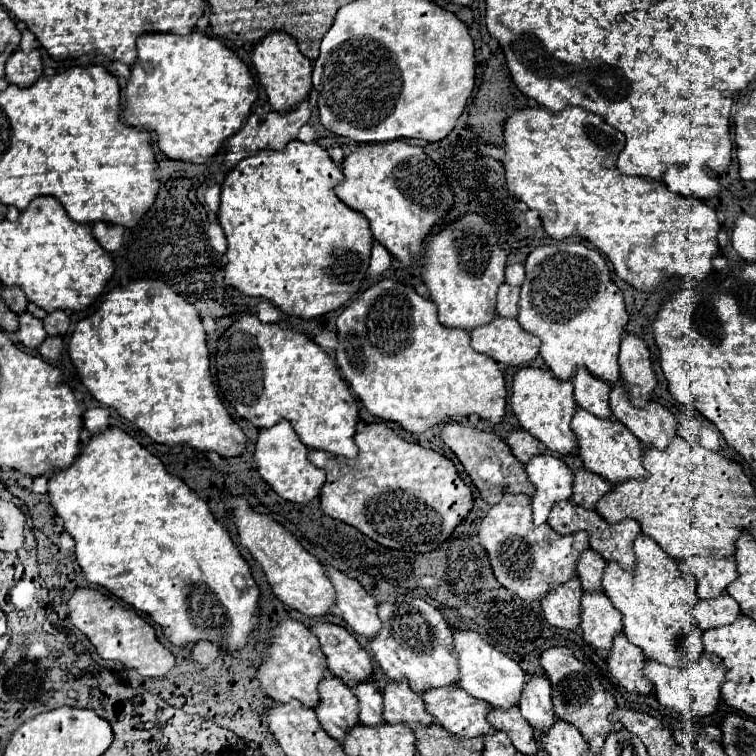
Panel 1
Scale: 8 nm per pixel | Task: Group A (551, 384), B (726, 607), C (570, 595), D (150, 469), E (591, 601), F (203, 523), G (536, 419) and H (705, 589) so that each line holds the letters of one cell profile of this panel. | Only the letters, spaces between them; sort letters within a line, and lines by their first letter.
A G
B
C
D F
E
H

